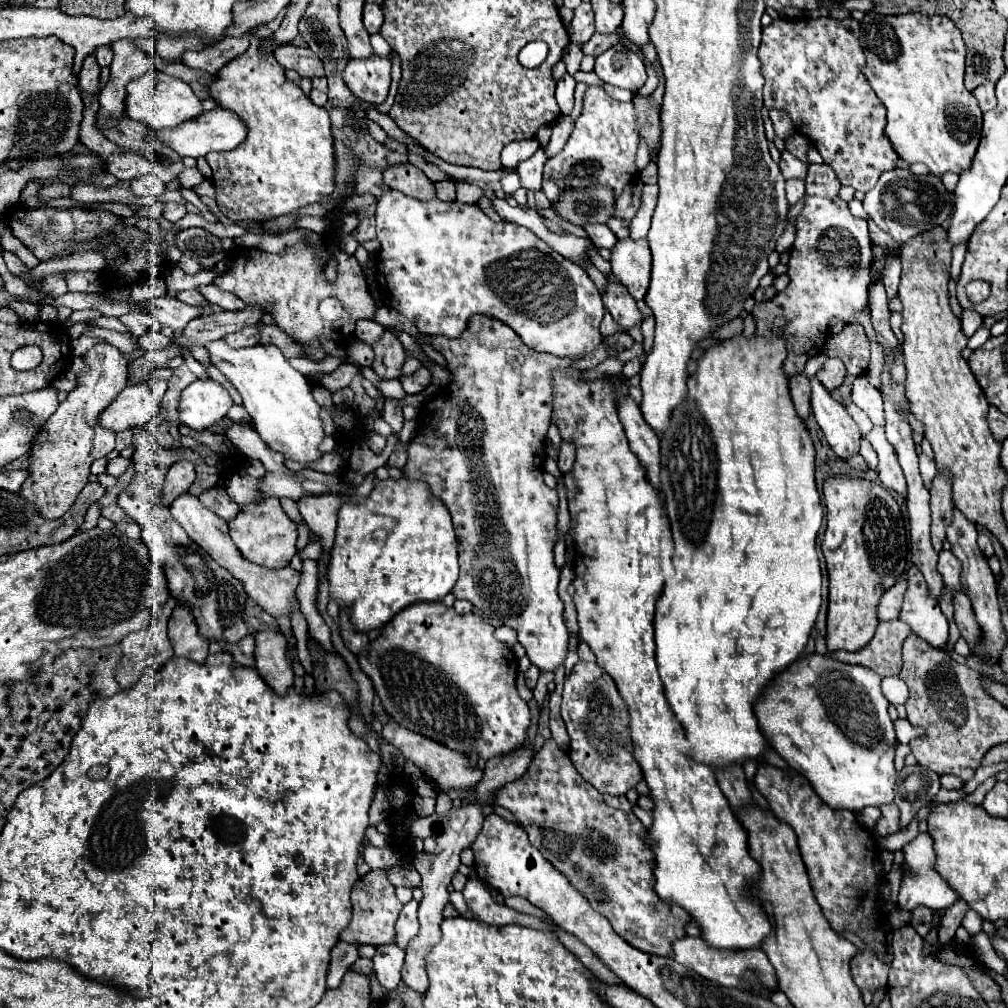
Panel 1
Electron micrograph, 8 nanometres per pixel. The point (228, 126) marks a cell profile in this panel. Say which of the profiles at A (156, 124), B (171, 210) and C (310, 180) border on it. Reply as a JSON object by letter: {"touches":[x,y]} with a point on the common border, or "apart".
{"A":{"touches":[178,124]},"B":"apart","C":{"touches":[243,122]}}

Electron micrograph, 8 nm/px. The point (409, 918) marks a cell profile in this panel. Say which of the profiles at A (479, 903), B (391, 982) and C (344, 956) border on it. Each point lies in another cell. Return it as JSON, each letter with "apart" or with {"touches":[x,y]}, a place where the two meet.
{"A":"apart","B":{"touches":[398,946]},"C":"apart"}

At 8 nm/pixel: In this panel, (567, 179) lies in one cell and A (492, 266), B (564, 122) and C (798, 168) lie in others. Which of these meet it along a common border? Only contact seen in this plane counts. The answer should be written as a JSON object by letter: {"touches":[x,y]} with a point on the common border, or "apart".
{"A":"apart","B":{"touches":[566,141]},"C":"apart"}

